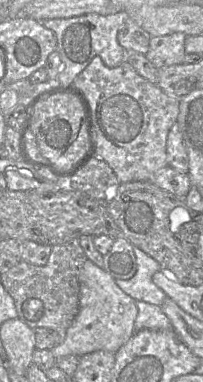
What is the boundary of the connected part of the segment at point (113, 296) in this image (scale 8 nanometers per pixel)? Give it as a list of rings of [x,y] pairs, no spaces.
[[[86,260],[79,274],[79,284],[78,313],[64,341],[51,349],[56,360],[69,355],[82,357],[101,350],[115,354],[135,333],[134,323],[138,312],[136,301],[118,287],[110,274]]]

